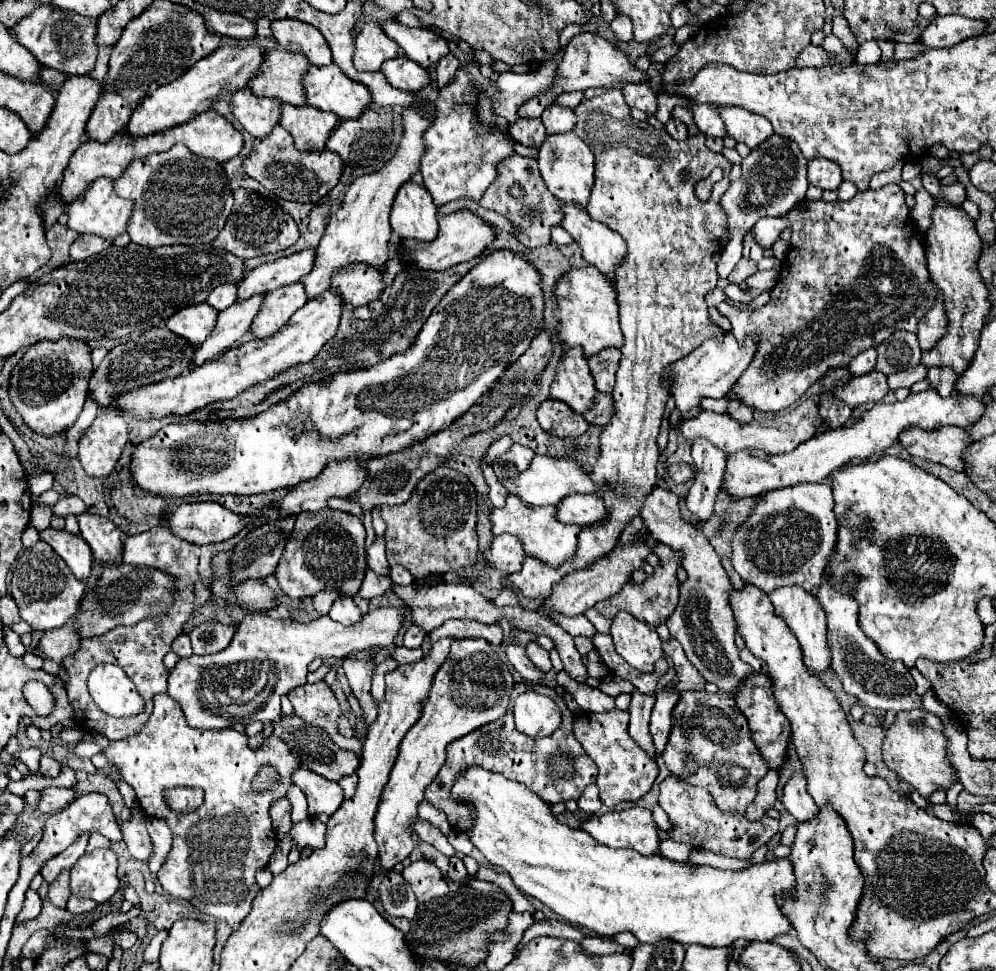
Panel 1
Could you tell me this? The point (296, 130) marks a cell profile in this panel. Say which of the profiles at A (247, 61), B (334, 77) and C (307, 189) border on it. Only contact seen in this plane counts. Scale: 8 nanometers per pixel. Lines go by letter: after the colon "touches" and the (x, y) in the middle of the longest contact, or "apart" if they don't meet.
A: apart
B: touches (324, 110)
C: touches (294, 142)

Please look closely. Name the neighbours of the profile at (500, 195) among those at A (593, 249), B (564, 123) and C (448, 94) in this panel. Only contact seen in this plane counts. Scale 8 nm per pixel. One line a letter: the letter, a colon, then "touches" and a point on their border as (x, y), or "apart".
A: touches (561, 212)
B: apart
C: touches (496, 175)

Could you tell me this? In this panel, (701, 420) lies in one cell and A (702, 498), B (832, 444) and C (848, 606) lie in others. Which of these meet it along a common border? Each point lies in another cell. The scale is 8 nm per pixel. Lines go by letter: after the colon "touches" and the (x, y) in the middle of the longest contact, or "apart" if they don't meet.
A: touches (712, 443)
B: touches (776, 453)
C: apart

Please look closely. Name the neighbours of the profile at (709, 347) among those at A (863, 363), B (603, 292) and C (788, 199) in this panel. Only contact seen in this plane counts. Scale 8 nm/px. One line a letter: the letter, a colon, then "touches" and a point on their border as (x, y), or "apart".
A: apart
B: apart
C: apart

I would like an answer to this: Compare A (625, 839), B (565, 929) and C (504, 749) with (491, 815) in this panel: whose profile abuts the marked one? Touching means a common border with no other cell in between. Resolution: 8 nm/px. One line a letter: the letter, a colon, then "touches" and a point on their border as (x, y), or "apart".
A: touches (615, 847)
B: touches (570, 923)
C: touches (493, 772)

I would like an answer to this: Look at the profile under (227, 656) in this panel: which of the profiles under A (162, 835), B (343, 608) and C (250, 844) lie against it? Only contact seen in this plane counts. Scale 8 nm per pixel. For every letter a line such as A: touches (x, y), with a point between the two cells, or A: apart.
A: apart
B: touches (344, 623)
C: touches (187, 721)

